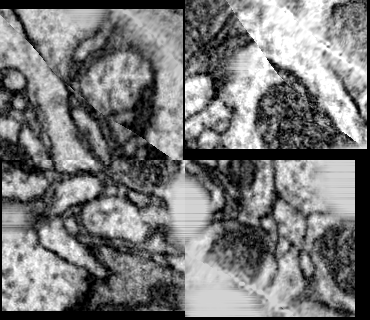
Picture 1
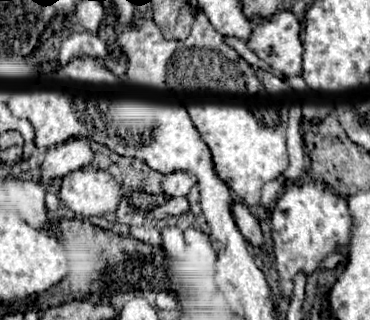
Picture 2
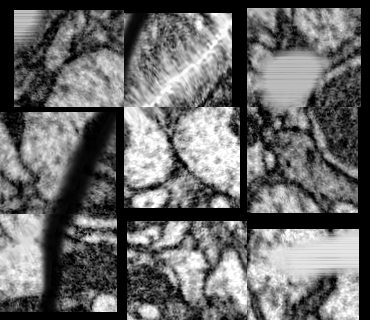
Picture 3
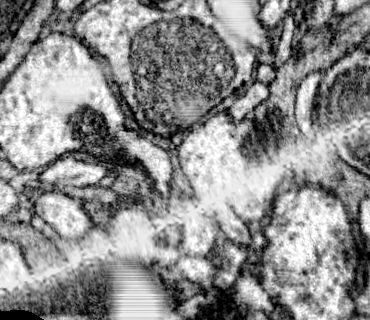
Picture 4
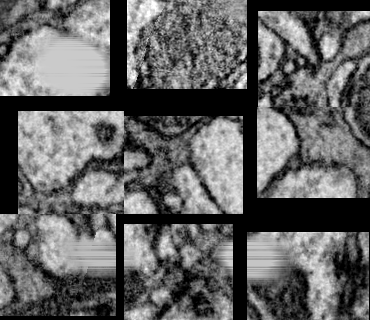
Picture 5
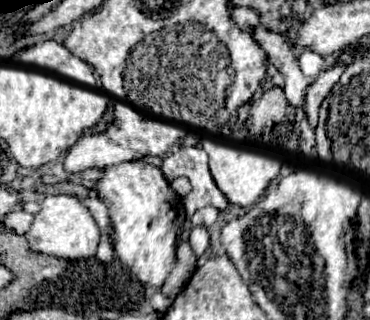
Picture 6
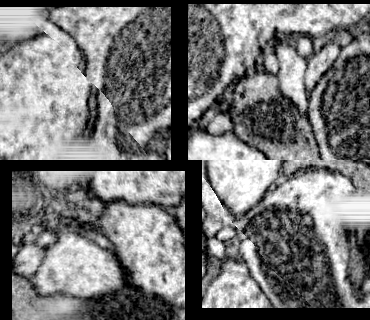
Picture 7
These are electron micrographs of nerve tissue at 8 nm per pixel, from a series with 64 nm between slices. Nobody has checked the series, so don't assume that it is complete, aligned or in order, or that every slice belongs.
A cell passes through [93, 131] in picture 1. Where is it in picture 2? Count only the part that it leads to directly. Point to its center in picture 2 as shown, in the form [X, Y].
[246, 221]

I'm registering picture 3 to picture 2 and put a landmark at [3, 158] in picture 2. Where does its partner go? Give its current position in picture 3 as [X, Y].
[5, 207]

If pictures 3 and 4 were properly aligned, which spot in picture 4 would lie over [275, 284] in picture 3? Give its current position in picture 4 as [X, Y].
[305, 279]

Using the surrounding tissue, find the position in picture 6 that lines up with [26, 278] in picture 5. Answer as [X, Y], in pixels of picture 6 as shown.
[39, 255]

